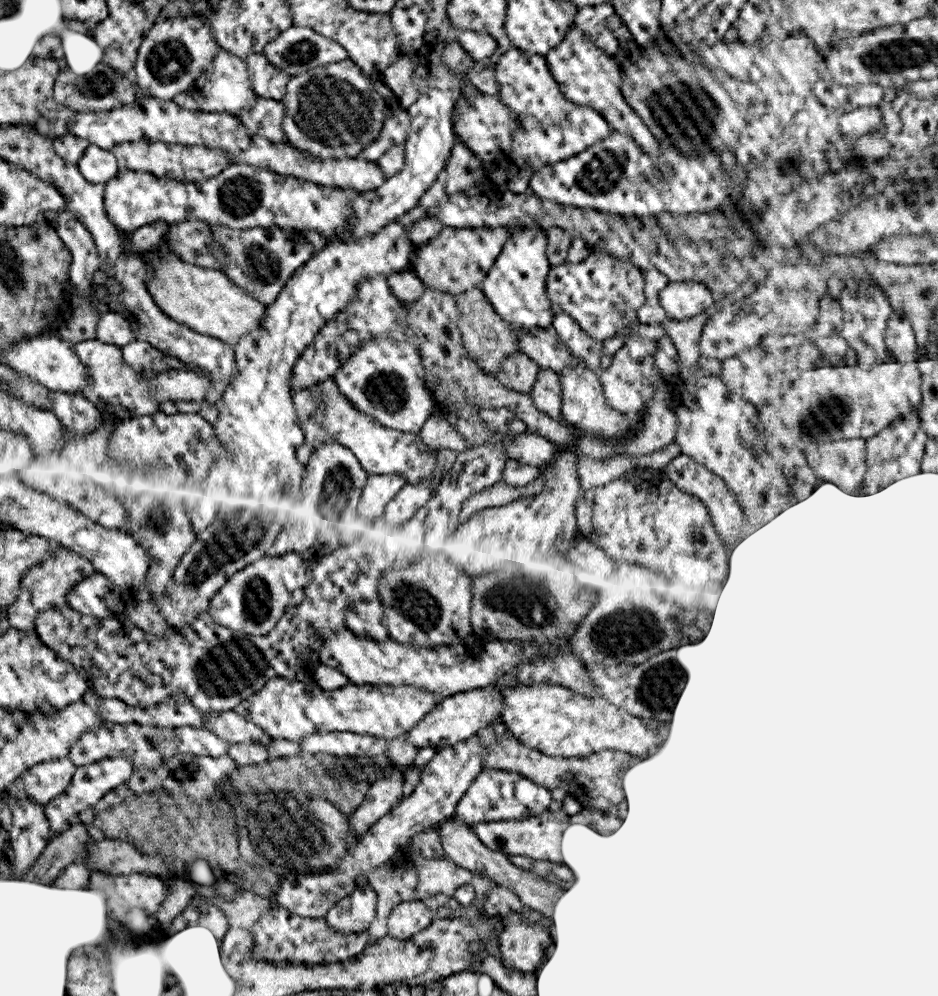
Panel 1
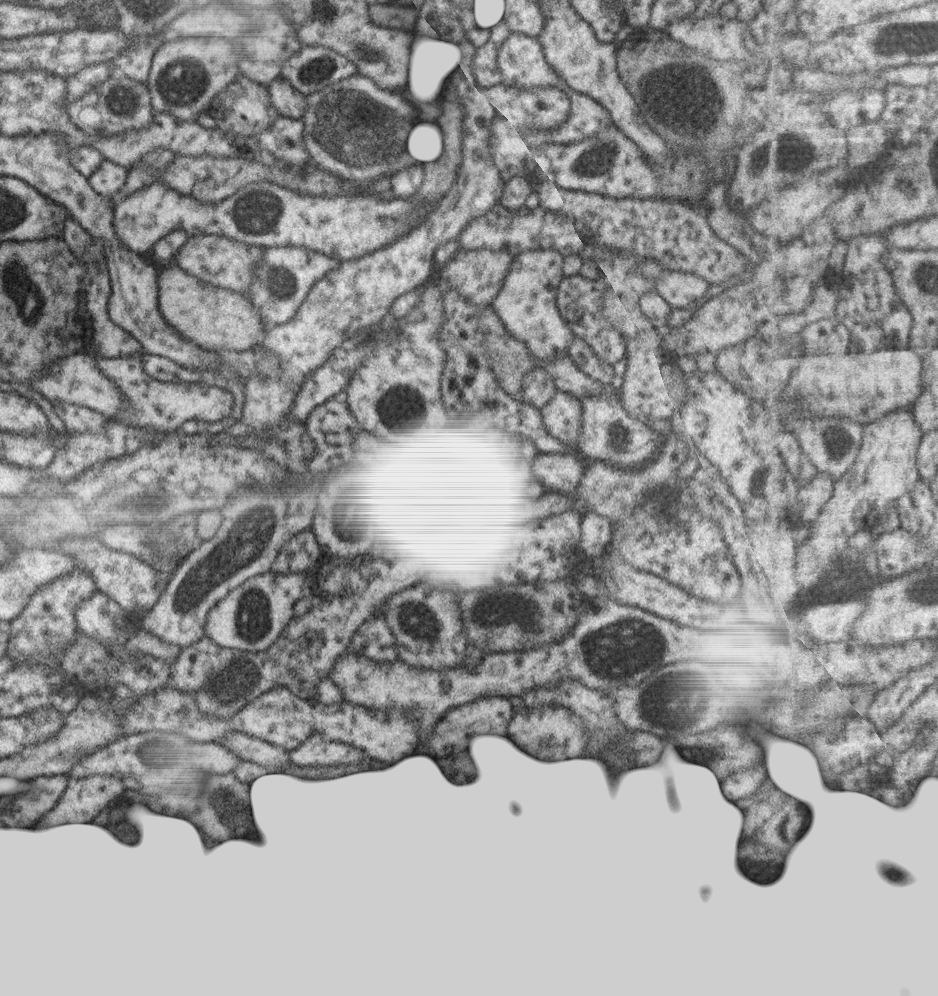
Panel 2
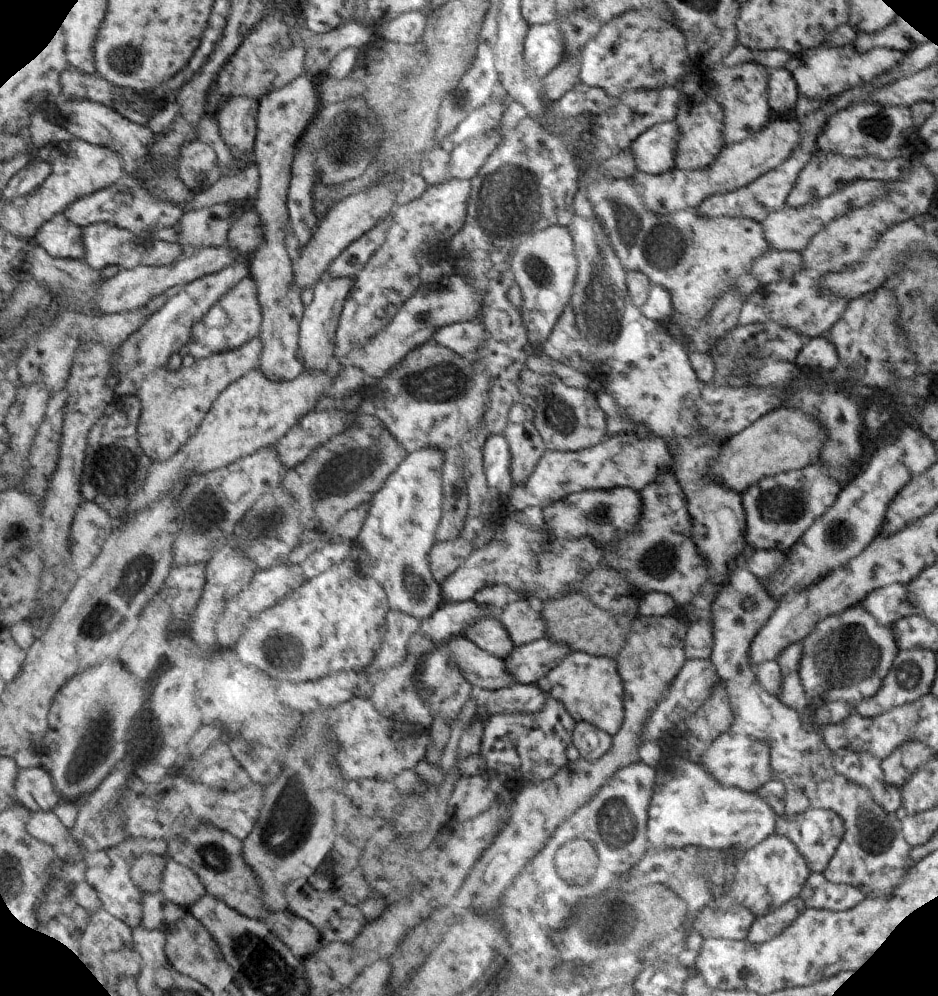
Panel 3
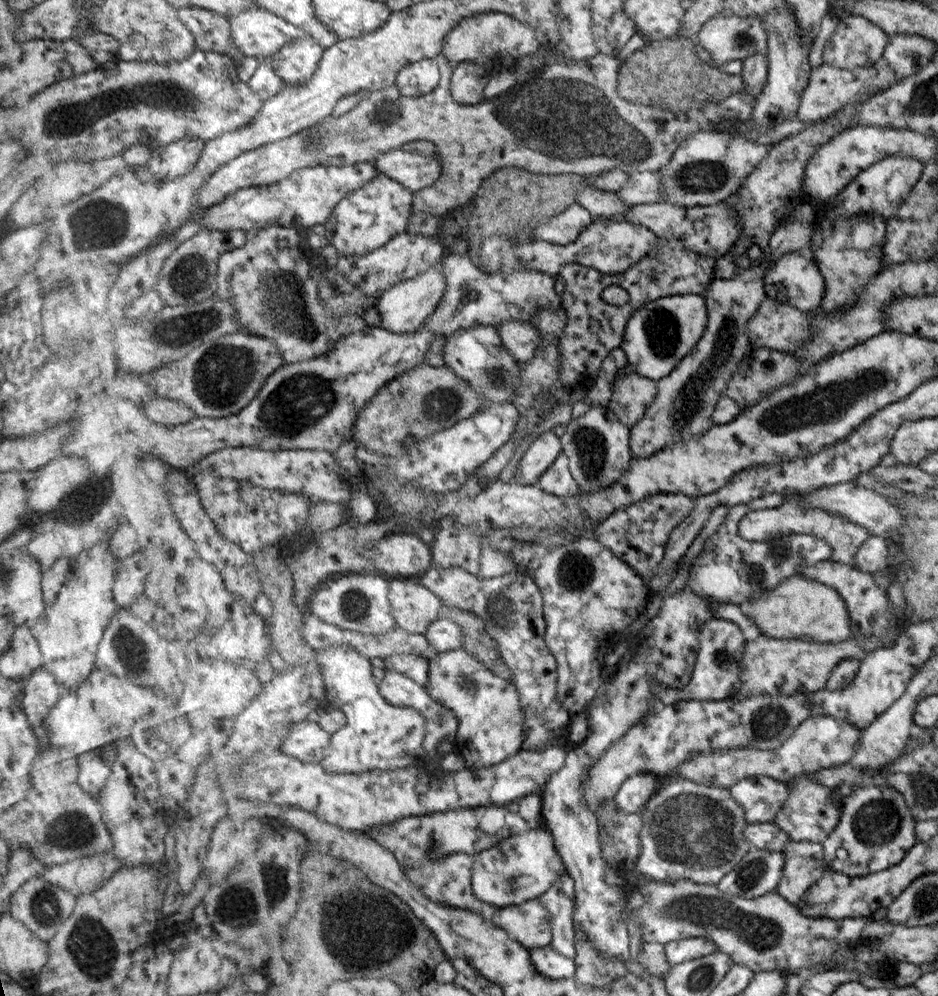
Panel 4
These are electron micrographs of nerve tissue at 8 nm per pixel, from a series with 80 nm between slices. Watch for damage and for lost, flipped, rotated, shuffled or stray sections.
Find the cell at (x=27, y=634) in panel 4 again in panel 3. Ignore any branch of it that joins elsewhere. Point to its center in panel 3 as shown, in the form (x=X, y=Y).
(x=178, y=886)

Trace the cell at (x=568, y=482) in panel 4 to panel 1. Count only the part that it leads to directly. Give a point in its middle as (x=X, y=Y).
(x=379, y=489)

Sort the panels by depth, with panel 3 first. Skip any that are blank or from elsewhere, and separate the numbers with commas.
3, 1, 2, 4

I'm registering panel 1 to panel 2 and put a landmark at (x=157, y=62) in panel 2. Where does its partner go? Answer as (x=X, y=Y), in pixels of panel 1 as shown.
(x=139, y=46)

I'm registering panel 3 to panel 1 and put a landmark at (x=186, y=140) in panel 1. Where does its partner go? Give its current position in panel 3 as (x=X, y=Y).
(x=919, y=529)

